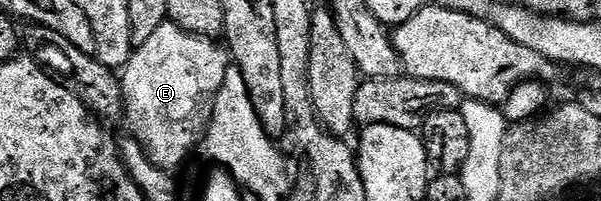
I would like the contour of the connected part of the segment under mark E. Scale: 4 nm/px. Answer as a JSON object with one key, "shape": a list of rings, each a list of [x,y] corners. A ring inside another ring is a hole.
{"shape":[[[165,21],[158,29],[154,29],[154,34],[152,34],[146,42],[139,44],[133,50],[130,61],[122,69],[122,84],[123,84],[123,96],[124,96],[124,110],[126,112],[126,120],[132,128],[130,128],[131,134],[134,136],[138,142],[142,145],[142,149],[148,155],[148,159],[153,163],[155,167],[161,167],[163,171],[169,173],[175,172],[175,167],[180,167],[188,159],[188,154],[192,151],[192,146],[199,144],[202,139],[202,127],[200,131],[200,123],[196,119],[192,119],[200,110],[205,107],[206,104],[218,93],[218,89],[222,89],[222,81],[226,77],[230,66],[230,52],[227,46],[218,44],[219,42],[213,41],[207,35],[192,35],[189,31],[184,31],[178,24],[171,21]]]}

